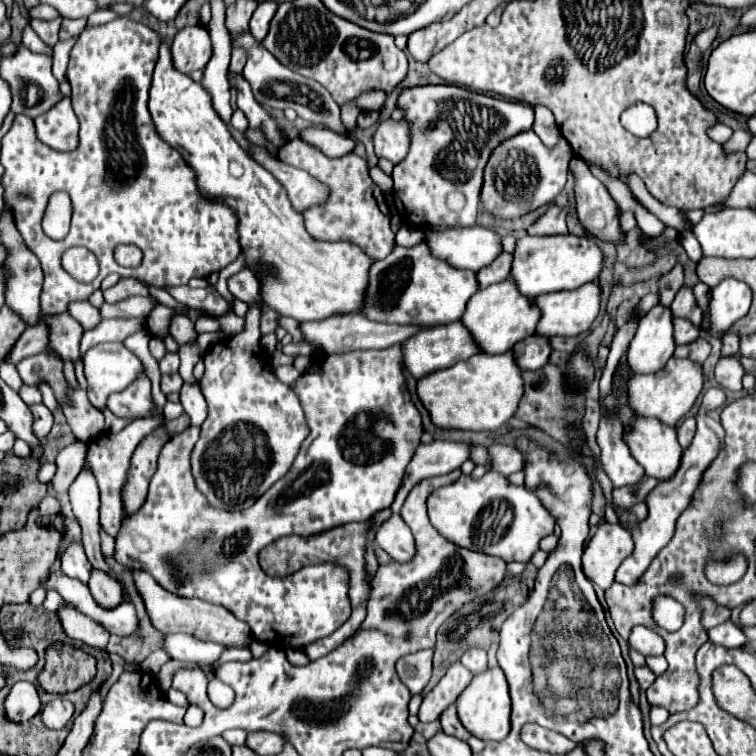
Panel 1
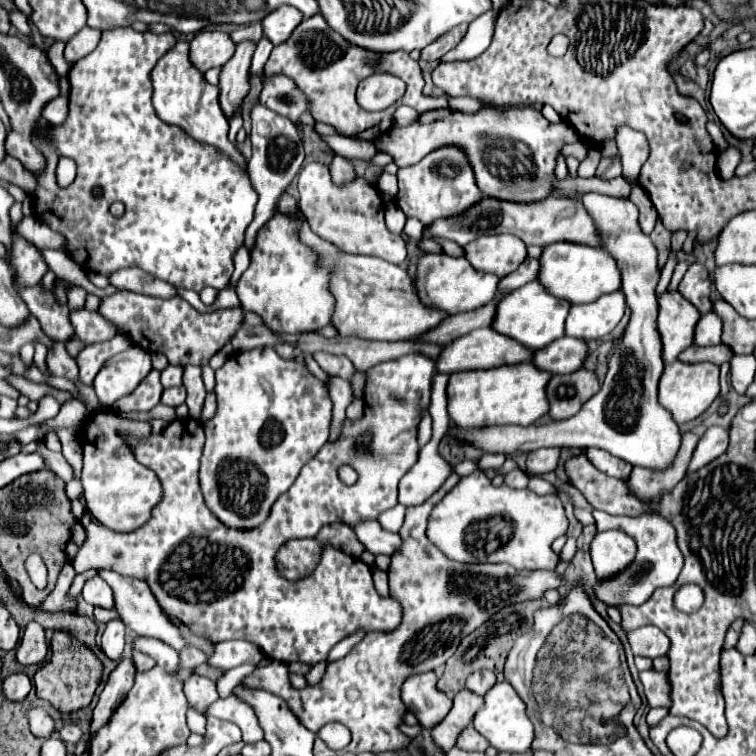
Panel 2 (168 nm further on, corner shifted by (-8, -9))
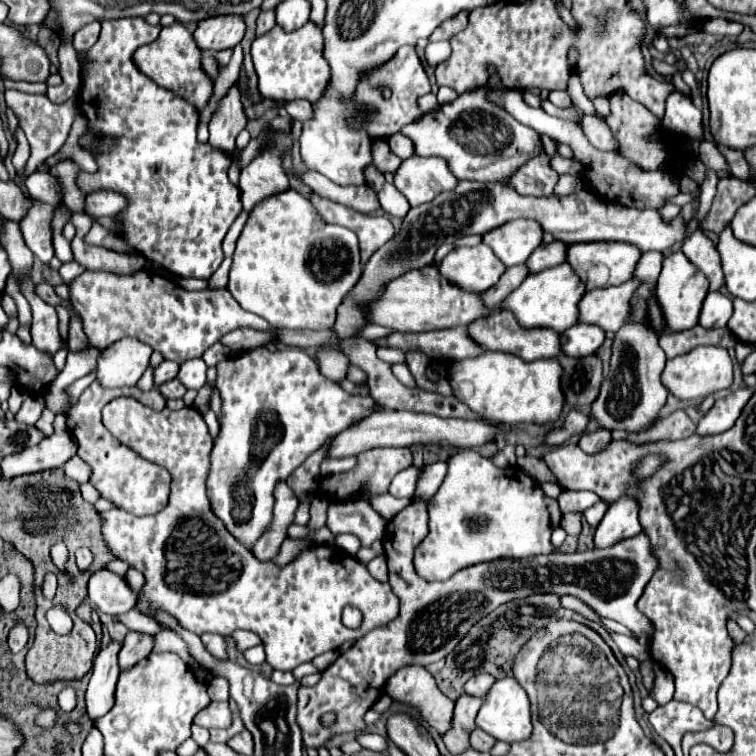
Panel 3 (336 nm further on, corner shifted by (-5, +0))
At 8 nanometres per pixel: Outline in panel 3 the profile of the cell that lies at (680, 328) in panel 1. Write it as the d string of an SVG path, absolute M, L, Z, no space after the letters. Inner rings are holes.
M709 292L703 302L699 324L705 328L721 328L727 326L731 314L733 314L733 300L721 292Z

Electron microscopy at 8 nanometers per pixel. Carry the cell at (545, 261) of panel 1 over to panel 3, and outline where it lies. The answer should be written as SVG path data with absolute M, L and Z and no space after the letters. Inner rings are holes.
M583 242L583 244L571 244L567 250L567 262L587 284L587 290L617 286L631 280L639 258L641 258L641 250L627 242Z

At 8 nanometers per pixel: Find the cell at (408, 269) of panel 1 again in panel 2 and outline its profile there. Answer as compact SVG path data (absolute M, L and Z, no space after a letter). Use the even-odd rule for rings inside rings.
M426 253L416 263L414 289L426 307L430 305L448 315L456 315L456 313L474 311L490 303L490 299L494 299L498 291L498 277L492 273L476 271L464 257L450 257L446 253ZM468 305L476 305L476 307L468 307Z

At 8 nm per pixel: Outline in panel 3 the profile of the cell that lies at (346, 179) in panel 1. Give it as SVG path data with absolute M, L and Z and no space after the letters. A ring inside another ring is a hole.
M317 194L311 196L311 202L319 210L319 214L323 214L325 222L345 226L357 234L363 262L367 262L371 258L371 254L379 246L383 246L387 240L391 240L391 236L395 234L393 224L387 216L361 214L357 210L351 210L339 202L331 202L331 200L321 198Z

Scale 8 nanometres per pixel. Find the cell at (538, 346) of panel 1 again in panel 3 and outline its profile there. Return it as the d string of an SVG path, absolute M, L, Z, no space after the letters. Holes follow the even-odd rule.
M575 324L567 332L567 342L563 344L563 352L573 358L583 358L587 354L595 354L605 340L605 330L591 324Z

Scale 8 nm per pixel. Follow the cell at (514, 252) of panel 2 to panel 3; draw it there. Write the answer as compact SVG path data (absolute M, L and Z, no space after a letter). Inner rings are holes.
M511 220L487 234L483 242L491 246L505 266L525 264L531 252L541 244L543 228L535 220Z

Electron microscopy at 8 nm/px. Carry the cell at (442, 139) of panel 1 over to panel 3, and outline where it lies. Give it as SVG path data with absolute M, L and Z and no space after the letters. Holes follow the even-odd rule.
M413 156L395 172L395 186L411 206L419 206L431 202L435 194L453 190L457 178L449 172L445 160Z

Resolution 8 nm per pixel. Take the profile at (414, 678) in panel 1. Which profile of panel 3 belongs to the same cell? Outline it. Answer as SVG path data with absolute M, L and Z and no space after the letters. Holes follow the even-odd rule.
M421 664L403 666L389 678L385 692L393 700L419 708L421 716L439 734L445 734L447 730L451 730L455 702L437 690L435 680L427 672L425 666L421 666Z

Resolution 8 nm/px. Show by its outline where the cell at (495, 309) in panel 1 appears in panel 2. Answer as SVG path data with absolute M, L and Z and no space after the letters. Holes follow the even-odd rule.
M530 281L524 287L514 289L500 299L492 321L492 329L518 341L526 349L540 349L564 335L564 319L568 315L568 309L570 309L568 301L560 301L548 295L538 281Z

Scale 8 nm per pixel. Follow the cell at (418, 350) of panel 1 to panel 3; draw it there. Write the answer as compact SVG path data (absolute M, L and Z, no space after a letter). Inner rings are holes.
M503 310L499 314L475 320L469 326L469 334L485 350L509 352L509 354L515 354L515 356L519 356L519 358L523 358L527 362L539 360L539 358L555 358L555 356L561 354L561 350L559 350L559 334L555 334L555 330L527 330L527 328L519 326L519 322L515 322L515 316L509 310Z

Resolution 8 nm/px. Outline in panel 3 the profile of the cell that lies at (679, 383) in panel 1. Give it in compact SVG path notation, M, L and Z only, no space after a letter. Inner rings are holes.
M699 346L697 350L691 350L683 356L677 356L673 360L667 360L667 366L663 370L663 384L669 392L673 392L681 400L695 400L705 398L709 394L715 394L719 390L727 390L733 382L733 362L727 350L721 346Z

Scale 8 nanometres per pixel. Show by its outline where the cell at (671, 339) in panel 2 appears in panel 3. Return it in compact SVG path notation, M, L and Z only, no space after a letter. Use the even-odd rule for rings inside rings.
M681 250L669 254L663 260L663 270L659 274L659 282L657 282L657 290L655 290L661 310L663 310L663 316L665 316L665 322L667 322L667 330L677 332L677 330L693 328L699 320L701 304L703 304L707 292L709 292L709 286L707 286L705 274L699 272Z

